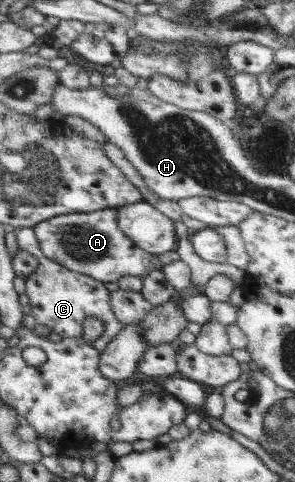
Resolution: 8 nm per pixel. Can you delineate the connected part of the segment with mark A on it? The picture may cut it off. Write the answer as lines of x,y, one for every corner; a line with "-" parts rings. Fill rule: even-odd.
111,207
102,211
67,213
52,217
34,228
40,238
45,257
60,262
69,270
84,273
105,283
119,282
124,276
141,276
145,279
151,272
165,269
165,263
161,262
160,254
143,249
124,232
124,229
121,229
120,207

